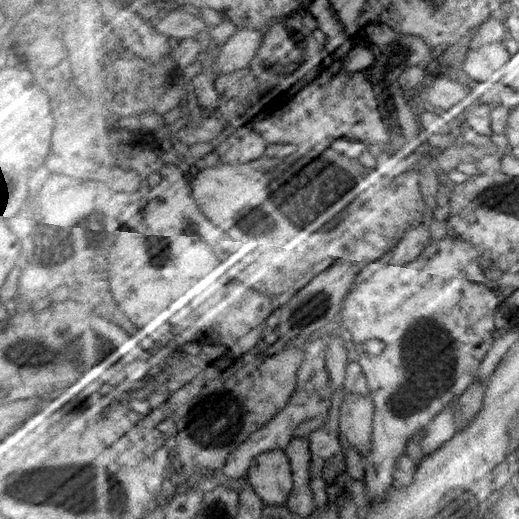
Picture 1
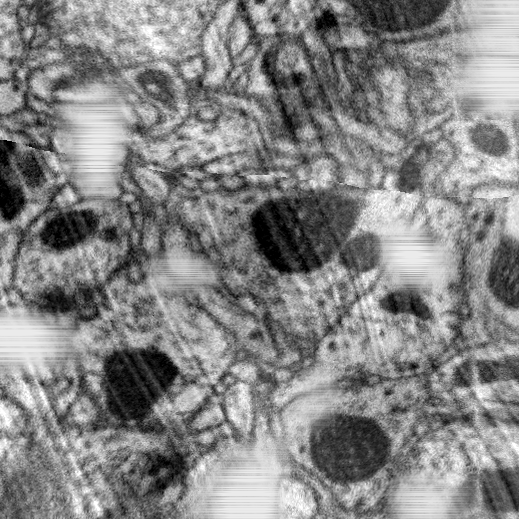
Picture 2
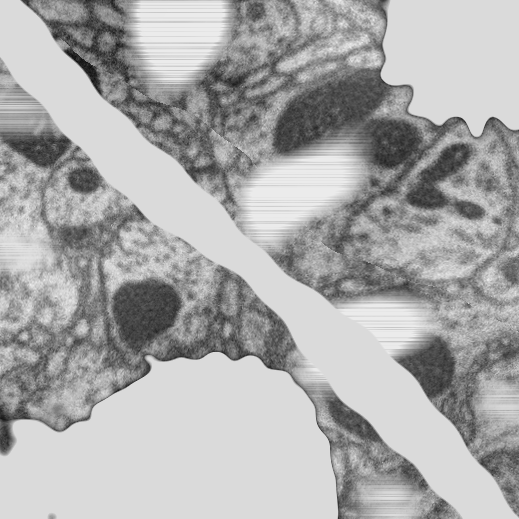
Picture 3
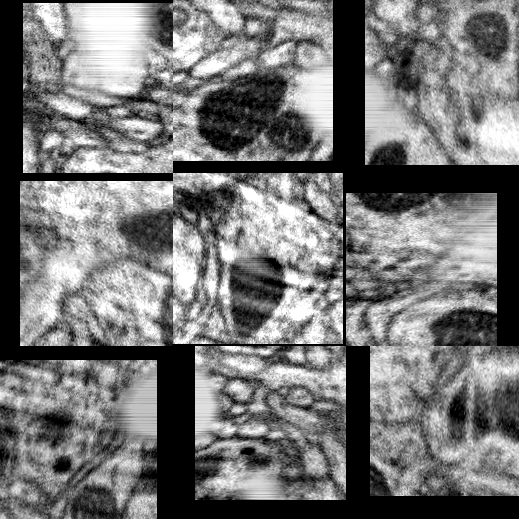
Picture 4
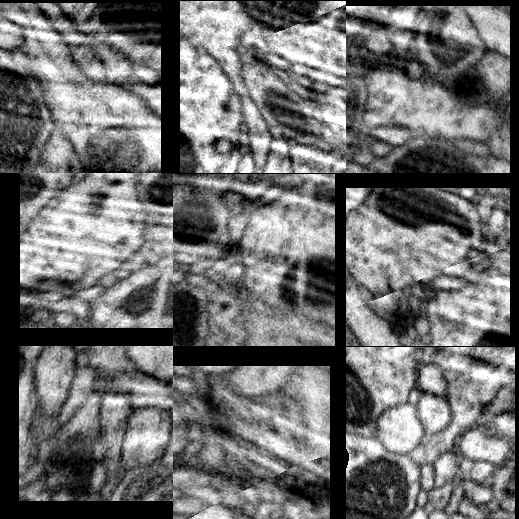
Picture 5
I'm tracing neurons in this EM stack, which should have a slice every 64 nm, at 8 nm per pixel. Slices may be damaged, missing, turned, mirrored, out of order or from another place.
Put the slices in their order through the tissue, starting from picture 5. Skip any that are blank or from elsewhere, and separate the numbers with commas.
5, 1, 2, 4, 3

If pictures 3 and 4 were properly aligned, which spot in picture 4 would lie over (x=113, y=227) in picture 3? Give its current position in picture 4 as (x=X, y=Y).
(x=230, y=188)

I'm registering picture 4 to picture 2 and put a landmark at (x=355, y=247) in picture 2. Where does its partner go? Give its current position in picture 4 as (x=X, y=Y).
(x=282, y=126)

